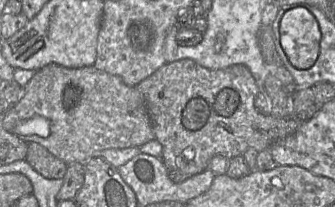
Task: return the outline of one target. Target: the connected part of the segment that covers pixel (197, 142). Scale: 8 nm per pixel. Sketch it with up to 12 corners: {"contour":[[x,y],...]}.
{"contour":[[165,63],[142,93],[174,183],[299,128],[242,64]]}

